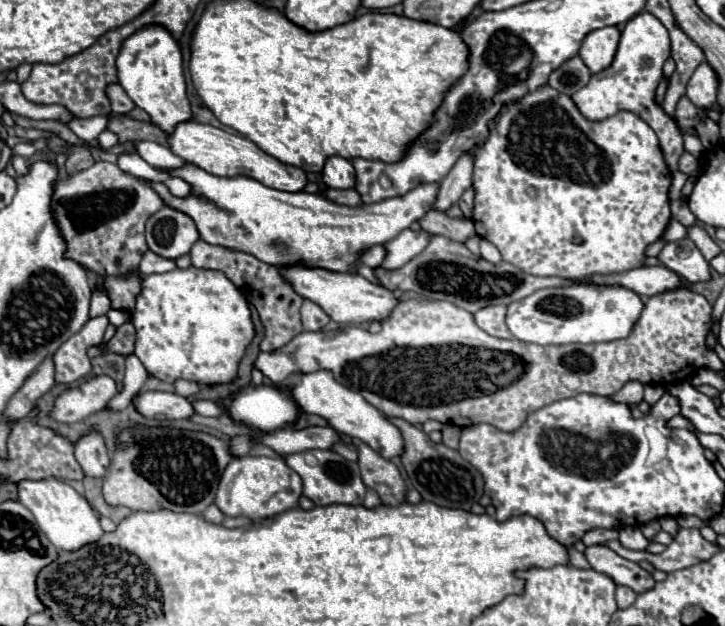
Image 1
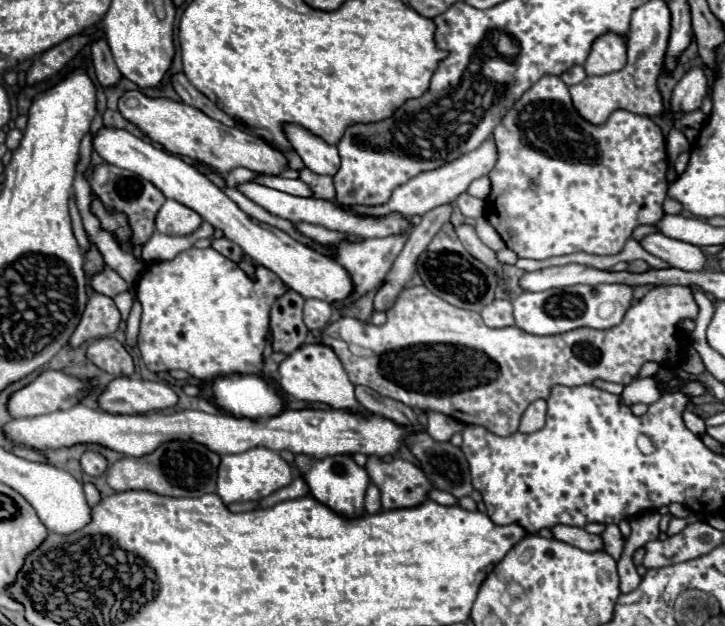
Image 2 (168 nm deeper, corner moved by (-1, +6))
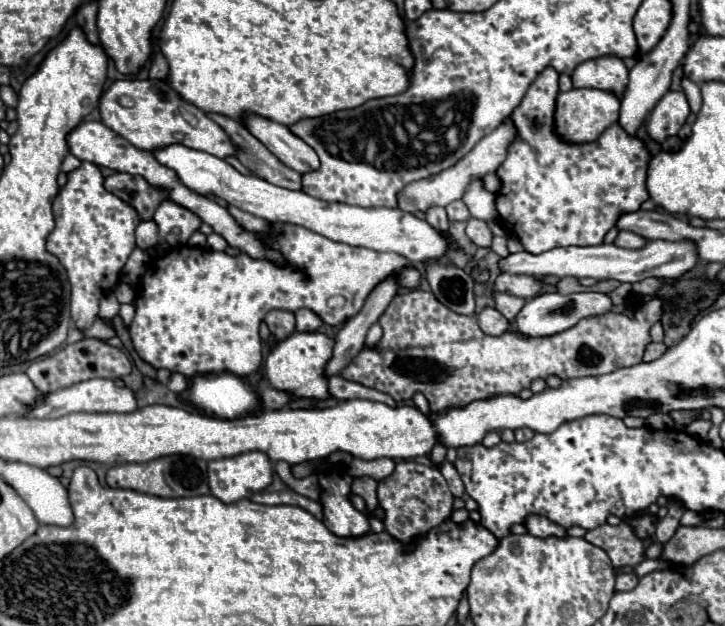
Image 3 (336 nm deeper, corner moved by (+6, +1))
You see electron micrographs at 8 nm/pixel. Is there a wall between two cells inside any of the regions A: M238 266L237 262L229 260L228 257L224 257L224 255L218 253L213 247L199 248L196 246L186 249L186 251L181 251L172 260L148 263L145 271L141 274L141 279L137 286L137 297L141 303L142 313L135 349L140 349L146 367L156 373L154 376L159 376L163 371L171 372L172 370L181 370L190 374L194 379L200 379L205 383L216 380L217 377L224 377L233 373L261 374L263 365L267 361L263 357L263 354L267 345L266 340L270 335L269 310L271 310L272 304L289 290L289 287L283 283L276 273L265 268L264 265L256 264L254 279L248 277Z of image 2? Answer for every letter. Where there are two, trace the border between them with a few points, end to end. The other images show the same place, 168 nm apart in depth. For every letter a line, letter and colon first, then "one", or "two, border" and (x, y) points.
A: one

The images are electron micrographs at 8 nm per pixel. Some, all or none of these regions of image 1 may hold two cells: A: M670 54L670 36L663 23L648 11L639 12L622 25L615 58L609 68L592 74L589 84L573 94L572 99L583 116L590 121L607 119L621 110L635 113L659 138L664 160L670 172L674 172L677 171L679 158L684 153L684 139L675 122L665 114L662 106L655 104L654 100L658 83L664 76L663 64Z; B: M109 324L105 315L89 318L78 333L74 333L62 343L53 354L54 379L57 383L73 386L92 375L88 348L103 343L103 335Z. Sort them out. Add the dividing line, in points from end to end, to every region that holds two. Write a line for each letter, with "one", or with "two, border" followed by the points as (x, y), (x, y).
A: one
B: one

